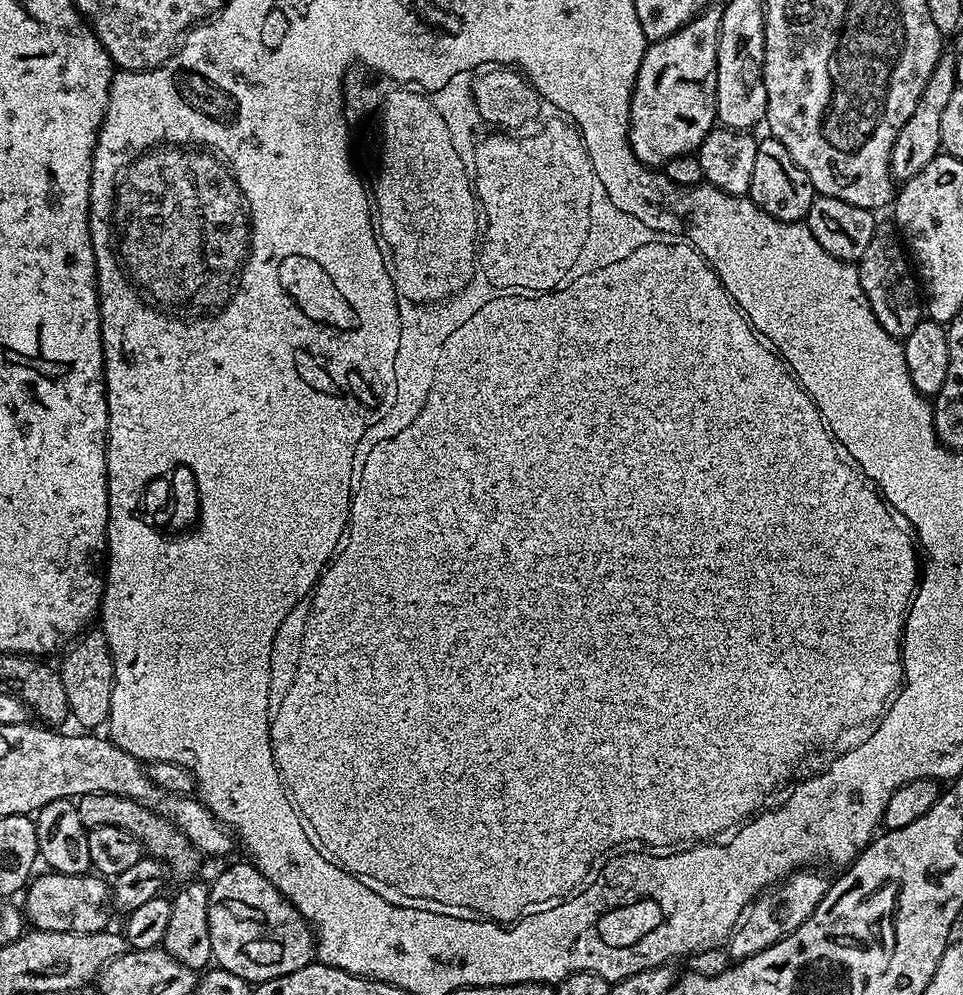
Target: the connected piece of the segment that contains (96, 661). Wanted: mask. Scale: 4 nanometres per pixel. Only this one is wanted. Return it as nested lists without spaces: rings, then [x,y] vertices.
[[[85,631],[82,638],[77,639],[67,649],[69,652],[65,654],[64,661],[58,664],[62,690],[66,690],[66,702],[71,719],[76,719],[84,730],[99,729],[96,728],[99,724],[100,727],[107,725],[114,694],[114,662],[108,649],[108,639],[103,631],[92,631]]]

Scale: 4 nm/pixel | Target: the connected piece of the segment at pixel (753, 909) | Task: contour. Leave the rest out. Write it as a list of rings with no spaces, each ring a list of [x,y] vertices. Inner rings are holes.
[[[797,870],[780,883],[764,889],[748,905],[747,912],[744,913],[740,923],[736,925],[736,929],[732,931],[732,935],[726,941],[726,949],[728,948],[733,961],[745,960],[774,946],[774,942],[778,942],[789,936],[794,930],[798,930],[798,926],[802,926],[802,922],[806,922],[806,918],[810,918],[810,914],[814,914],[818,902],[822,902],[822,898],[828,892],[830,883],[829,877],[819,876],[816,872],[819,871]]]

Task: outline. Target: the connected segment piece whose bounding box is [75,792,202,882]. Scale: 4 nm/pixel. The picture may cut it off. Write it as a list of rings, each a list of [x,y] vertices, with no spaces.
[[[95,792],[79,797],[75,801],[78,816],[87,829],[97,828],[98,826],[118,826],[122,830],[130,830],[134,838],[138,838],[144,846],[144,851],[155,860],[164,863],[165,869],[172,872],[180,879],[180,882],[188,882],[200,868],[201,853],[196,851],[190,838],[178,830],[165,816],[159,816],[157,812],[150,811],[146,806],[134,802],[125,796],[110,794],[109,792]]]

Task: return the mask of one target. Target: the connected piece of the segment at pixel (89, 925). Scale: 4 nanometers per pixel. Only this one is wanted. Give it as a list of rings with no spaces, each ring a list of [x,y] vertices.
[[[45,871],[45,876],[37,875],[27,885],[23,893],[24,904],[22,911],[27,923],[37,932],[42,930],[54,930],[55,932],[98,932],[105,927],[108,920],[108,908],[110,912],[110,888],[99,875],[64,874],[55,871]]]

